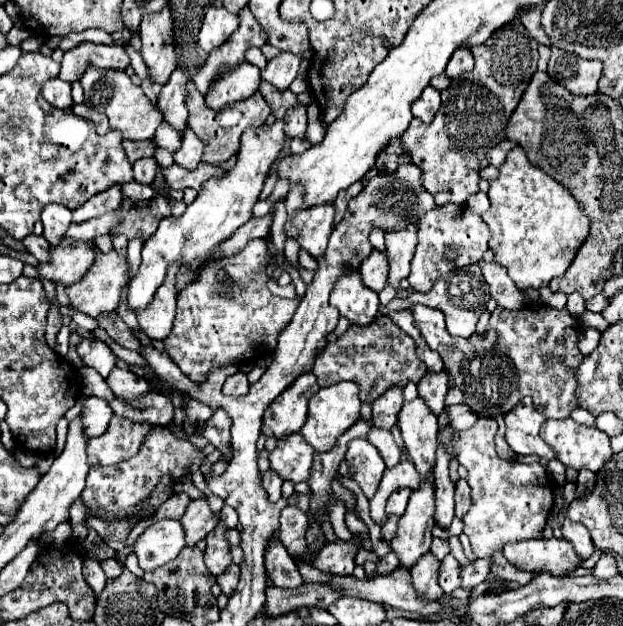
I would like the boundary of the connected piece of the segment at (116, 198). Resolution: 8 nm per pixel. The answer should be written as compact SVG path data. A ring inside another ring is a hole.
M115 185L115 187L107 189L107 191L91 197L85 205L81 205L79 209L75 209L73 211L73 221L79 223L79 221L87 221L87 219L91 219L95 215L103 215L107 211L113 211L121 203L121 199L123 199L121 189Z

